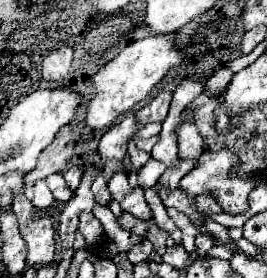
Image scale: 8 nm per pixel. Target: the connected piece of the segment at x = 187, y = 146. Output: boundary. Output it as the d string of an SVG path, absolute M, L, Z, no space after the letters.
M190 122L178 128L178 154L186 158L198 158L204 152L204 138Z

